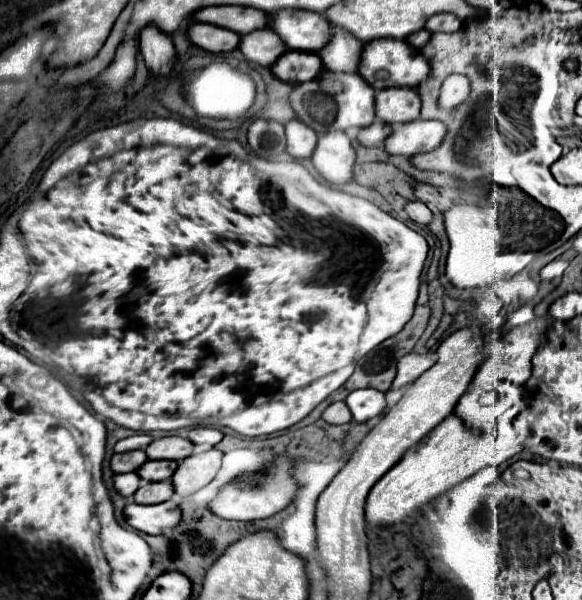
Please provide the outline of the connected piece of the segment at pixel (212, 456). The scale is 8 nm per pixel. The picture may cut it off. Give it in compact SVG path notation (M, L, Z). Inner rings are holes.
M218 449L194 453L188 459L182 459L172 475L174 491L180 495L190 495L202 489L214 479L214 475L220 469L220 463L222 463L222 451Z

